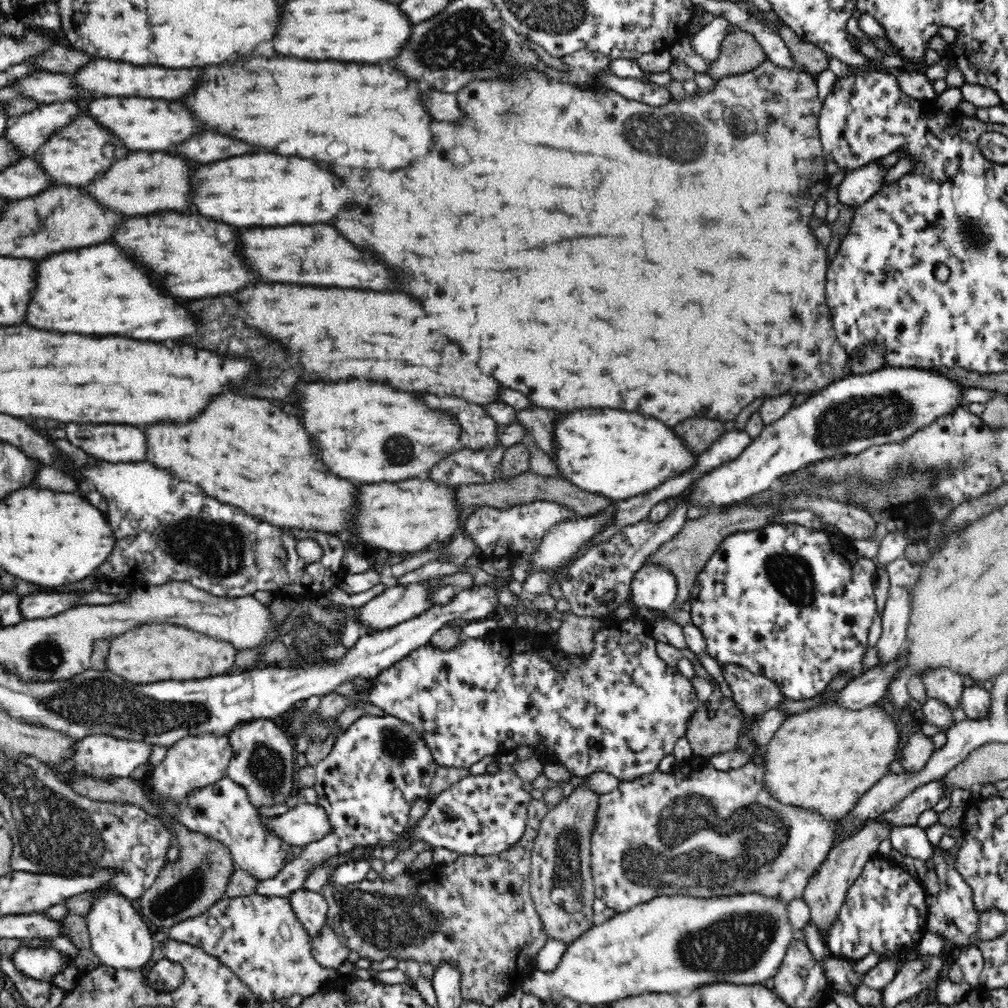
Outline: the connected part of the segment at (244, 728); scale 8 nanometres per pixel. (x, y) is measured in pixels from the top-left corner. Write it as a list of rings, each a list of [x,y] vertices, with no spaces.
[[[256,718],[238,722],[234,730],[230,730],[230,744],[234,748],[234,758],[228,766],[228,778],[238,782],[248,790],[250,804],[260,808],[272,808],[272,806],[284,806],[288,798],[292,796],[292,784],[294,784],[294,744],[288,740],[282,726],[270,718]]]

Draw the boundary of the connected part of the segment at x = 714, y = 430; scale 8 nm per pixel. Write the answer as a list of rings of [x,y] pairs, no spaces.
[[[690,418],[674,428],[674,434],[682,440],[682,444],[690,450],[692,456],[702,456],[714,442],[718,442],[726,430],[724,422],[708,420],[708,418]]]

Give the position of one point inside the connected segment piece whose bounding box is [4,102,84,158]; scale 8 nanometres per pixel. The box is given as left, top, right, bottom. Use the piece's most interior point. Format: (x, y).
(25, 133)

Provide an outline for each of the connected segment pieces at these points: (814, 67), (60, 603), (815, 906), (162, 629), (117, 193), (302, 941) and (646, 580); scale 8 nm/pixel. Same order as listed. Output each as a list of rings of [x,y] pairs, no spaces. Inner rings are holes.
[[[782,26],[780,36],[782,36],[784,44],[788,46],[788,50],[792,54],[794,64],[798,64],[800,68],[808,70],[812,76],[820,76],[822,72],[826,72],[830,68],[828,54],[824,54],[816,44],[802,42],[800,36],[792,28]]]
[[[40,592],[40,594],[30,594],[24,596],[18,604],[22,620],[48,620],[52,616],[58,616],[80,600],[82,596],[78,594],[50,594],[50,592]]]
[[[870,824],[866,826],[864,830],[860,832],[854,832],[848,840],[844,840],[842,844],[838,844],[828,860],[822,864],[822,868],[814,874],[814,878],[810,880],[806,892],[804,892],[804,902],[808,904],[810,908],[810,914],[812,914],[812,920],[810,920],[810,928],[816,928],[818,936],[822,938],[824,946],[828,946],[826,938],[828,938],[828,930],[834,928],[834,922],[838,920],[842,908],[844,908],[844,902],[846,902],[846,896],[848,896],[848,890],[850,886],[858,880],[858,876],[864,872],[866,864],[878,856],[878,844],[882,840],[886,840],[890,836],[892,830],[888,830],[886,826],[882,824]]]
[[[146,622],[142,626],[112,636],[106,670],[120,676],[128,684],[152,684],[152,682],[192,682],[214,676],[228,676],[230,668],[236,666],[236,648],[214,640],[206,634],[170,622]]]
[[[128,152],[124,158],[114,160],[106,172],[102,176],[98,176],[94,182],[90,182],[88,186],[78,186],[80,192],[88,194],[90,198],[94,198],[100,206],[114,210],[122,216],[134,218],[134,216],[152,216],[152,214],[162,214],[162,212],[184,212],[190,214],[190,200],[188,200],[188,192],[190,192],[190,168],[192,162],[184,160],[180,156],[170,156],[168,152]]]
[[[256,892],[250,896],[222,896],[204,914],[198,914],[198,916],[182,920],[178,924],[172,924],[168,930],[170,930],[172,940],[192,944],[196,948],[206,950],[212,956],[218,956],[222,960],[222,964],[232,968],[234,974],[238,974],[262,1002],[290,1000],[294,994],[308,998],[314,992],[332,984],[340,976],[336,968],[324,968],[314,958],[314,938],[304,928],[304,924],[296,918],[288,898],[262,896]]]
[[[644,566],[634,572],[630,582],[628,606],[632,606],[632,610],[642,606],[648,610],[672,610],[678,596],[678,580],[670,570],[660,566]]]

